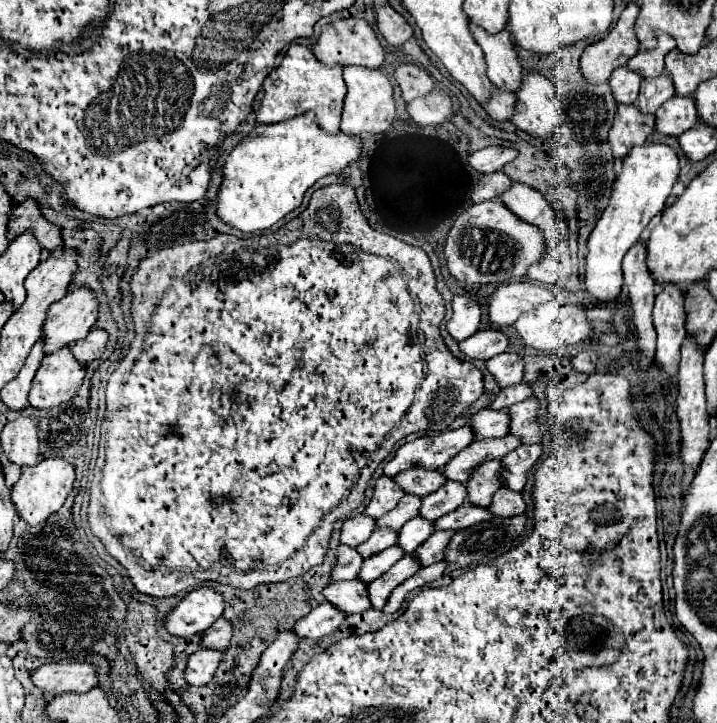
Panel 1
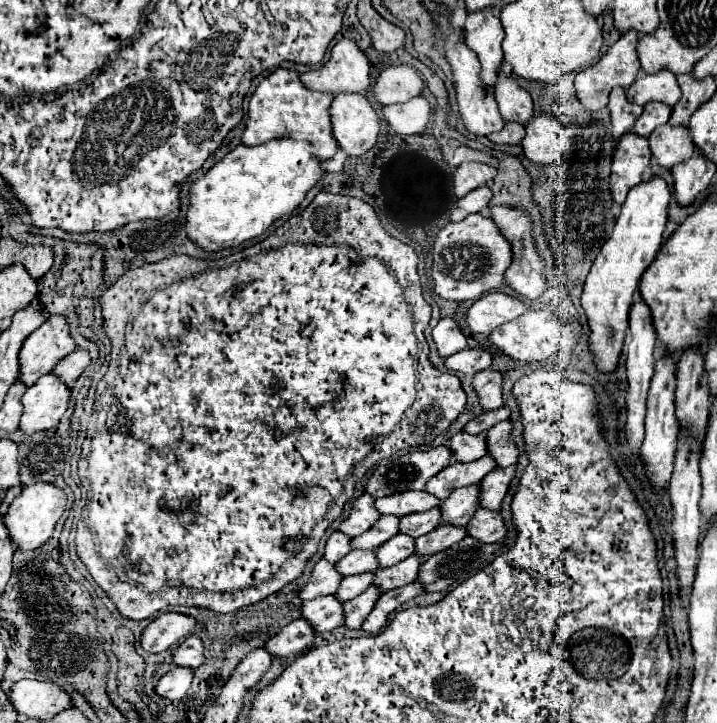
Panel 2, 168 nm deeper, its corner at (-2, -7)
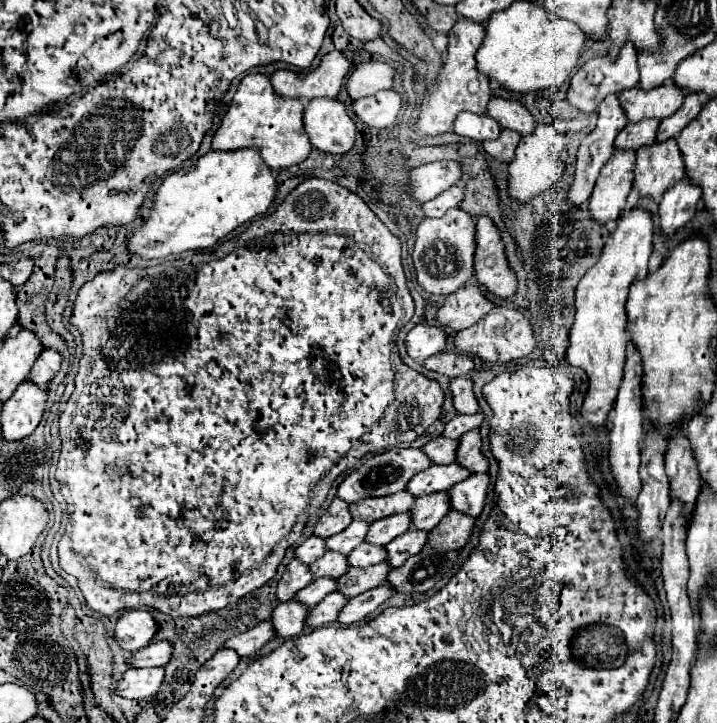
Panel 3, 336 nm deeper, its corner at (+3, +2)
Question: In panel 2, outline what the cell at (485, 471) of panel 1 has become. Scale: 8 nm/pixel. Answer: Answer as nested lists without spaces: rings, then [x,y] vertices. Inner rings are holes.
[[[480,484],[462,486],[460,490],[454,490],[446,502],[440,504],[442,508],[442,522],[454,524],[454,526],[466,526],[474,512],[480,508]]]

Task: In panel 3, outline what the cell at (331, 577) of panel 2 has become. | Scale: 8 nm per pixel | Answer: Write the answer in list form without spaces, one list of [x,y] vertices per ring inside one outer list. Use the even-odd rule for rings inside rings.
[[[291,561],[279,579],[277,601],[289,601],[299,589],[307,587],[311,581],[313,575],[309,573],[309,567],[301,565],[301,561]]]

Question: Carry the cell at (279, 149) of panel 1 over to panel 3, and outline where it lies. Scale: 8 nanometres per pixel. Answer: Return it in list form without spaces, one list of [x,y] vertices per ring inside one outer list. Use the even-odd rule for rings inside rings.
[[[255,149],[205,153],[195,165],[165,177],[153,197],[149,217],[127,237],[127,249],[141,259],[163,259],[173,253],[213,247],[235,227],[257,215],[265,215],[275,193],[275,175],[265,169]]]

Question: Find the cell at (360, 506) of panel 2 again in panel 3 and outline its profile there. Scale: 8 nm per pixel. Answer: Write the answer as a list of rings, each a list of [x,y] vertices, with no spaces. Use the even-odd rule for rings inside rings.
[[[333,499],[329,509],[315,521],[313,535],[327,539],[331,535],[341,533],[341,529],[345,529],[351,521],[353,519],[349,517],[349,505],[345,505],[345,501],[341,501],[341,499]]]

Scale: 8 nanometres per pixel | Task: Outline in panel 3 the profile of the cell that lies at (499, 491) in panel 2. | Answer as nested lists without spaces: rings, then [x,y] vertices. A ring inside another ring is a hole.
[[[487,473],[469,475],[465,481],[457,483],[453,489],[449,489],[451,509],[465,513],[469,517],[477,517],[483,511],[483,505],[485,505],[487,483],[489,483]]]

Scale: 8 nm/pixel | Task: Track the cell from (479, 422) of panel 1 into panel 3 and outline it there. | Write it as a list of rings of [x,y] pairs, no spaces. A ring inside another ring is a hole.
[[[435,437],[421,447],[421,451],[429,457],[435,465],[449,465],[453,463],[453,449],[457,449],[457,441],[449,441],[447,437]]]

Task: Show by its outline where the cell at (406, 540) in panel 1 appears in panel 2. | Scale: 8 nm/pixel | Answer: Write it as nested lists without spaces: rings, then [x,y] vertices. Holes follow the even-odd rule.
[[[396,534],[394,538],[378,546],[376,554],[378,554],[378,562],[382,568],[394,566],[406,560],[410,554],[414,554],[414,538],[410,538],[408,534]]]

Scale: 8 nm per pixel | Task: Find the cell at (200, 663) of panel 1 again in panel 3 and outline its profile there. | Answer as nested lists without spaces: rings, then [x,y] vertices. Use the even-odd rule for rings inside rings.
[[[163,667],[157,669],[127,669],[119,679],[115,693],[125,699],[143,699],[157,693],[163,683]]]

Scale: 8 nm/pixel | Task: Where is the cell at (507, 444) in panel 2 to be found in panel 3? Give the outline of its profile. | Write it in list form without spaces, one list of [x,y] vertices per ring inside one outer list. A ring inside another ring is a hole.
[[[477,429],[465,433],[465,437],[459,439],[455,461],[471,473],[485,473],[487,471],[489,463],[481,455],[481,435]]]

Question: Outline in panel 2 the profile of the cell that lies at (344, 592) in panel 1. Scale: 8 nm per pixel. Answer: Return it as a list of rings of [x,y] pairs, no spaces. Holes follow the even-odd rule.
[[[334,594],[304,602],[302,612],[304,612],[304,618],[314,626],[314,630],[318,630],[318,634],[332,632],[334,628],[344,626],[346,622],[344,602],[338,600]]]

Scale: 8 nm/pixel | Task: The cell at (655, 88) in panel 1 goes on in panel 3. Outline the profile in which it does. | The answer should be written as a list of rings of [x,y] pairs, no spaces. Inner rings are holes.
[[[639,121],[637,125],[627,125],[615,139],[615,149],[637,151],[641,147],[651,147],[657,135],[659,121]]]

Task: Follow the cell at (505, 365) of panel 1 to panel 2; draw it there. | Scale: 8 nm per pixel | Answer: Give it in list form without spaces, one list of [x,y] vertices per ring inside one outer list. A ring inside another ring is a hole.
[[[482,370],[474,376],[472,384],[480,396],[480,404],[484,410],[496,410],[504,404],[502,382],[504,382],[504,378],[496,370]]]

